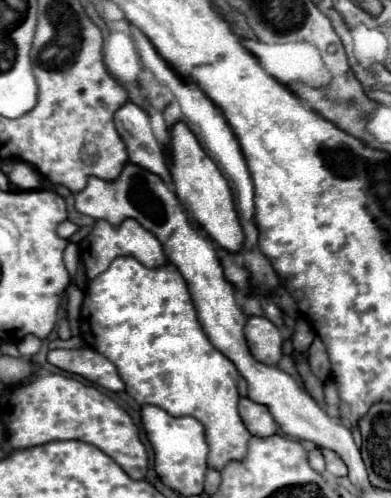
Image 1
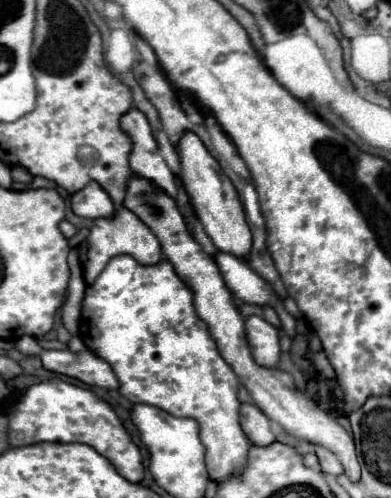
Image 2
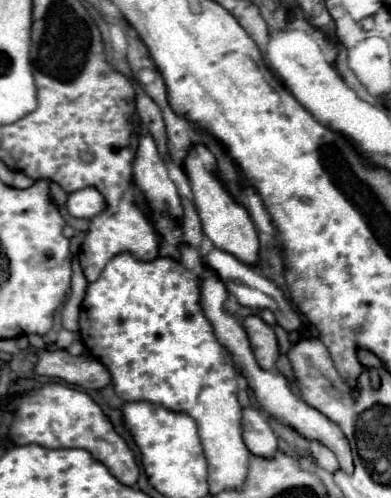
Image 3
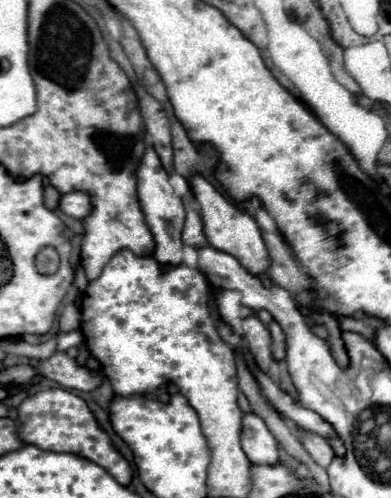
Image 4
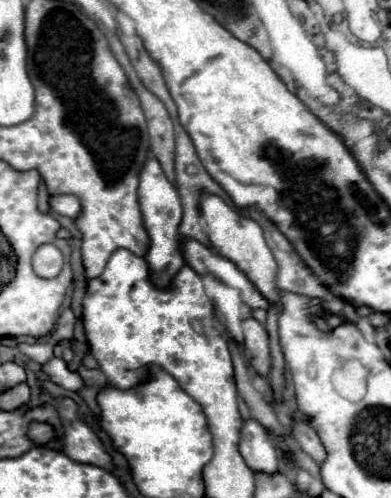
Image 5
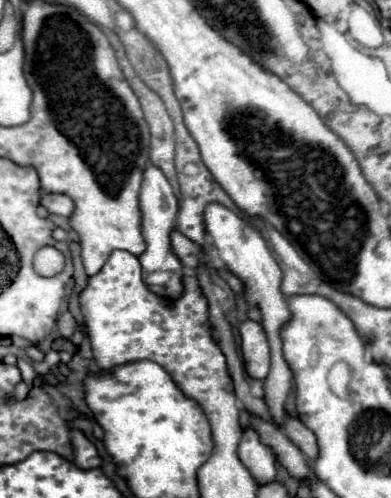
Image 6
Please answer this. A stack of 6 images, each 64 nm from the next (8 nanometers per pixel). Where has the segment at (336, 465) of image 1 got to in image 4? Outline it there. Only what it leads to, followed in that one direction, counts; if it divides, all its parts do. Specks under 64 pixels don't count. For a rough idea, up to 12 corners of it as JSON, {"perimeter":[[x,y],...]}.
{"perimeter":[[300,432],[306,452],[326,468],[334,458],[332,446],[314,432]]}

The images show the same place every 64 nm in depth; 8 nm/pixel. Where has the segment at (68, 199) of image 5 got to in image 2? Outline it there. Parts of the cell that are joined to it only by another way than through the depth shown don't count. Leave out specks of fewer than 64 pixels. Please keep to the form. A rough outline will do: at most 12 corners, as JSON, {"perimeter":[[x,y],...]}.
{"perimeter":[[96,182],[72,194],[72,212],[108,218],[112,200]]}

